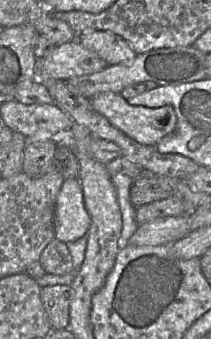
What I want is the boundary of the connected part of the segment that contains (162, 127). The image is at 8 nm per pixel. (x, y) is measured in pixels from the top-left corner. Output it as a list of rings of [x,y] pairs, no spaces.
[[[98,93],[90,99],[93,109],[106,117],[109,122],[133,140],[144,145],[156,145],[163,138],[174,133],[177,116],[172,106],[149,108],[132,106],[120,93]]]

